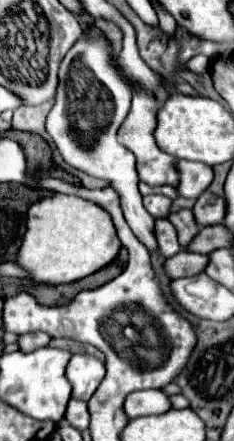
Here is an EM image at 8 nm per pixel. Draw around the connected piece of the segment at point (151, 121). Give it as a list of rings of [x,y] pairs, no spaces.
[[[136,86],[134,96],[132,96],[132,108],[128,112],[128,118],[120,126],[118,140],[136,156],[136,170],[138,170],[138,176],[140,176],[142,182],[146,182],[150,186],[168,184],[172,188],[178,188],[178,184],[180,184],[178,168],[176,168],[178,160],[174,156],[162,152],[158,148],[158,144],[156,144],[156,138],[154,138],[154,130],[158,126],[158,110],[160,110],[160,106],[162,106],[162,102],[154,94],[148,94],[140,86]]]

